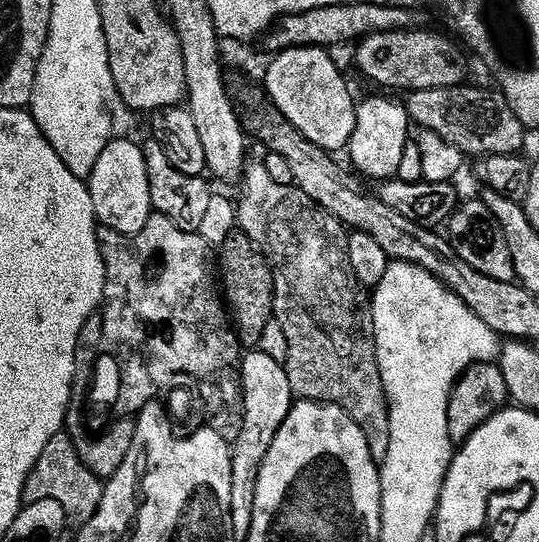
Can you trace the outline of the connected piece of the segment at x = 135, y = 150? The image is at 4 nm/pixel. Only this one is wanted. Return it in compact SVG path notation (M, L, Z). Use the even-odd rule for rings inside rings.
M112 139L102 152L102 158L98 158L86 183L94 202L94 214L103 227L127 237L146 230L146 222L150 222L154 209L150 198L150 174L146 170L144 150L139 143Z

